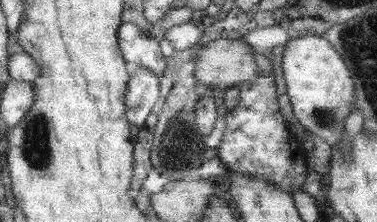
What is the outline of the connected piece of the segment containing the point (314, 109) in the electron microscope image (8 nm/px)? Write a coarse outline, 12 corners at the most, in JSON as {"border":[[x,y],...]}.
{"border":[[329,40],[286,44],[282,67],[296,118],[337,144],[355,102]]}

